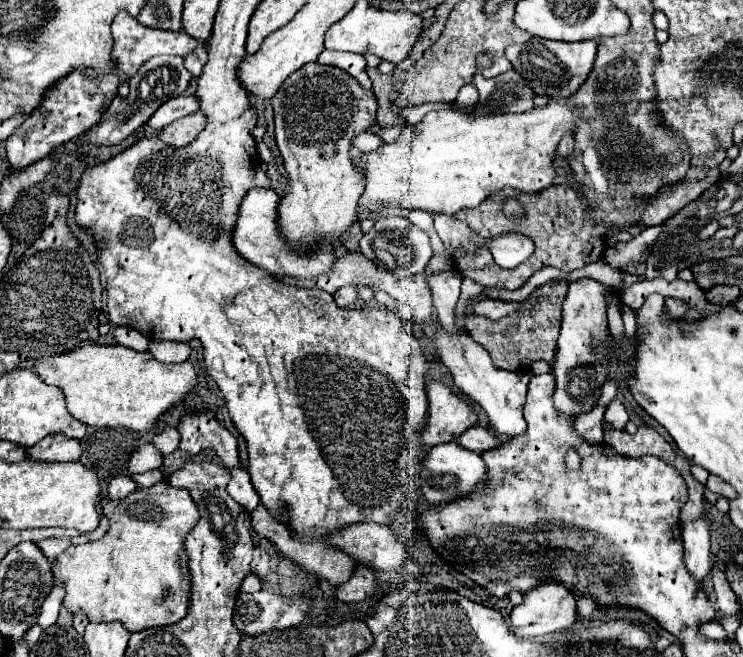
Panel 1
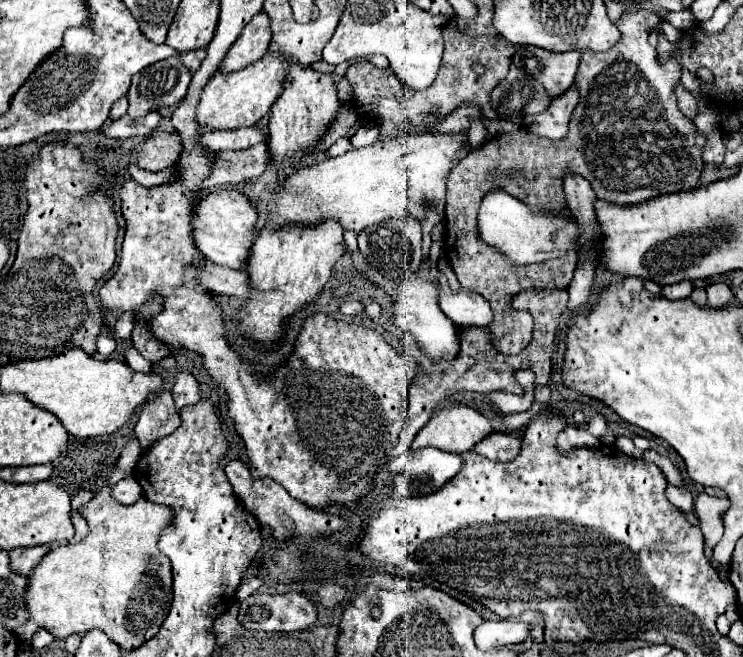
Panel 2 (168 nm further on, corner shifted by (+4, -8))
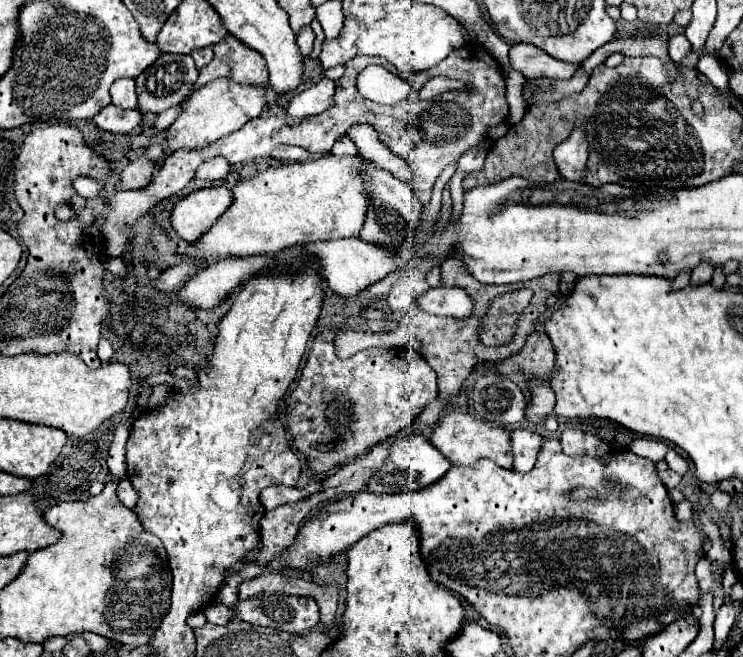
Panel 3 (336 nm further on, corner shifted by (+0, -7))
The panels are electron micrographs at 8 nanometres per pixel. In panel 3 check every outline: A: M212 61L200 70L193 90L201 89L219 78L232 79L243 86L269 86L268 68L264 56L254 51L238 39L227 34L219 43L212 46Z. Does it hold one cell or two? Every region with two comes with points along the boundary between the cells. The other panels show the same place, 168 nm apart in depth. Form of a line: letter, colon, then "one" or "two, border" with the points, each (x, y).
A: one

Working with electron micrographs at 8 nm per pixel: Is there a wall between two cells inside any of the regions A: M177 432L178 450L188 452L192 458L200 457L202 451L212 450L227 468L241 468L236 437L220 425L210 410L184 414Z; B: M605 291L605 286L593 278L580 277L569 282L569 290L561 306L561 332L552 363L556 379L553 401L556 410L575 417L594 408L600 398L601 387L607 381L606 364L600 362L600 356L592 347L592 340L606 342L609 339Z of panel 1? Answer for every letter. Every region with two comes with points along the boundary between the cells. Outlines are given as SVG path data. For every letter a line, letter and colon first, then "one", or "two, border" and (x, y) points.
A: one
B: one

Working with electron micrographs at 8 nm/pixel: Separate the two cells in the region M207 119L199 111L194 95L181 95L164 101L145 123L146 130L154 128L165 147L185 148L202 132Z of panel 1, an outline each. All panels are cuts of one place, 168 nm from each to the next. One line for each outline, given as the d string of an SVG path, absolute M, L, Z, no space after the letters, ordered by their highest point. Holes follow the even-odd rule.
M181 95L172 97L172 99L164 101L156 112L148 118L145 123L146 130L154 128L154 133L163 130L168 124L172 124L176 120L188 116L192 112L199 111L199 102L194 95Z
M192 112L168 124L163 130L156 132L155 136L160 138L165 147L185 148L202 132L206 123L207 119L202 112Z

